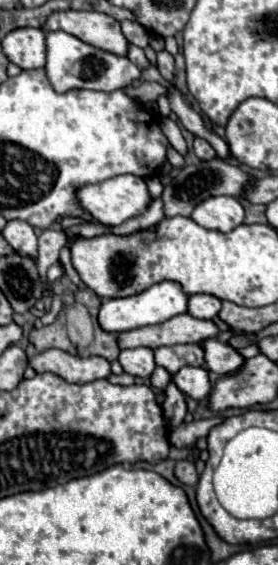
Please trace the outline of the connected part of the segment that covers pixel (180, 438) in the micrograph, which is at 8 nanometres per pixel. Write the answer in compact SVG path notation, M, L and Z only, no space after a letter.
M215 416L215 418L209 418L209 420L194 420L189 422L189 424L183 422L183 424L179 424L179 426L173 430L169 442L171 442L171 446L177 446L177 448L193 446L193 444L197 442L197 438L207 436L209 430L211 430L213 426L217 426L217 424L221 424L223 420L225 420L225 418Z

